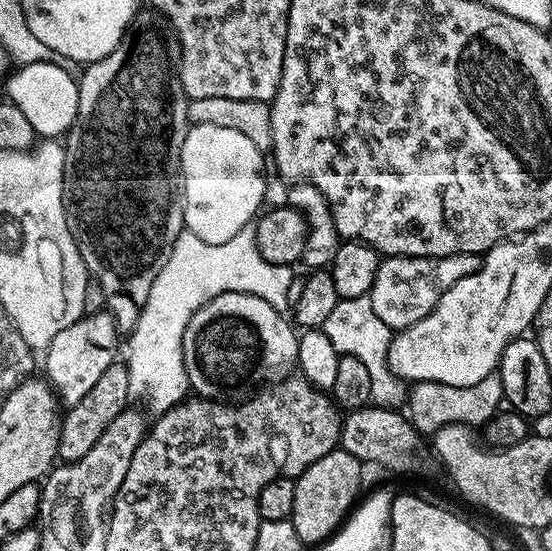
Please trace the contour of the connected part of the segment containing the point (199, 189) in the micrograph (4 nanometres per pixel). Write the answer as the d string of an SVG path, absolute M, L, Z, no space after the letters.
M192 124L183 141L180 161L179 195L184 204L184 230L211 245L223 245L235 233L246 230L262 210L265 163L267 167L266 156L243 133L219 125Z

